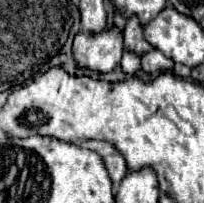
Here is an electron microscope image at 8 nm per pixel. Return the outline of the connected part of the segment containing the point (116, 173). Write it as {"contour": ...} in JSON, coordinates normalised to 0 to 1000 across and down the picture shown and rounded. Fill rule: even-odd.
{"contour":[[[407,695],[407,704],[387,704],[387,714],[417,724],[417,734],[456,734],[456,744],[475,744],[475,754],[505,773],[515,823],[525,823],[525,842],[534,842],[534,872],[544,872],[544,892],[554,892],[564,911],[613,872],[613,852],[623,852],[623,803],[613,803],[603,764],[564,734],[554,704],[534,704],[534,695]]]}

